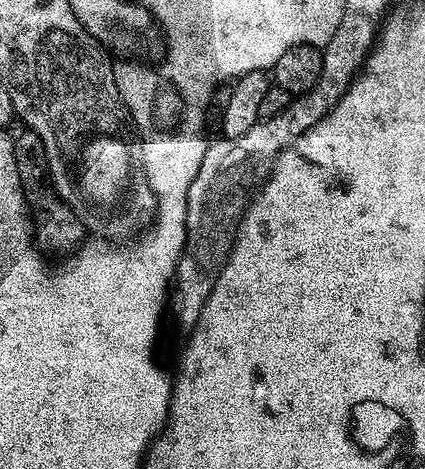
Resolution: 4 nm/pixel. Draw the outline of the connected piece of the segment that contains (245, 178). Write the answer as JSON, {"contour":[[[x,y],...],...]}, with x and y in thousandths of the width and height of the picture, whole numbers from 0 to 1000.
{"contour":[[[819,85],[776,94],[758,117],[758,162],[729,196],[694,203],[685,222],[654,239],[654,247],[609,256],[574,290],[558,296],[518,290],[511,303],[492,301],[466,375],[456,375],[456,392],[447,392],[447,409],[438,418],[438,512],[400,627],[402,659],[414,659],[435,697],[447,699],[461,689],[471,659],[504,614],[518,571],[546,533],[546,510],[565,484],[565,465],[598,420],[595,407],[638,371],[649,335],[795,222],[864,122],[859,107],[824,102]]]}

